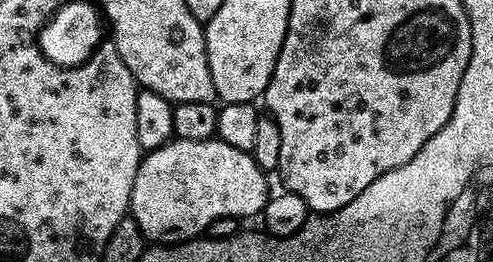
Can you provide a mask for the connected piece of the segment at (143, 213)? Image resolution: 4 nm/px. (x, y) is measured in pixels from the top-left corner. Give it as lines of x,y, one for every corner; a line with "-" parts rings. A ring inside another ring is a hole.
171,139
159,149
151,149
138,163
136,179
132,183
129,216
140,227
147,242
158,245
180,245
203,236
218,217
257,218
266,206
267,174
254,162
250,153
240,151
228,143
211,139
209,141
179,141

